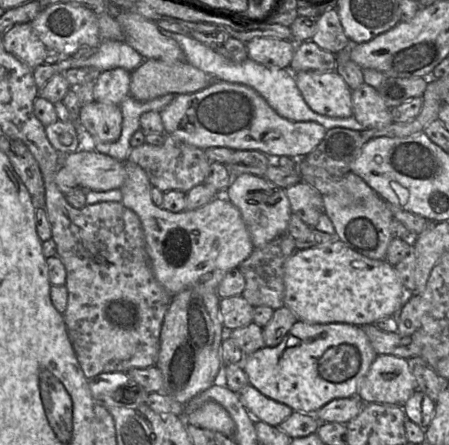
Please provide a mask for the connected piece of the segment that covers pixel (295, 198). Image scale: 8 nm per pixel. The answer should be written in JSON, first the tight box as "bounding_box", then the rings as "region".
{"bounding_box":[285,181,324,228],"region":[[[301,181],[286,188],[285,193],[289,199],[292,213],[296,214],[310,228],[314,228],[324,213],[320,193]]]}

